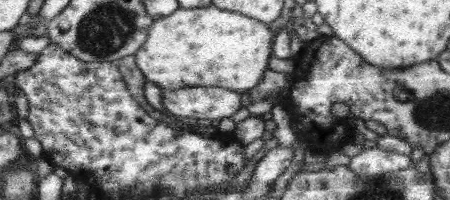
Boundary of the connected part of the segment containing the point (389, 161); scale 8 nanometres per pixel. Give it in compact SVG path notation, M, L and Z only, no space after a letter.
M384 149L364 150L356 157L352 157L347 166L360 177L378 177L385 173L400 171L412 165L409 155L402 155L394 151L384 151Z

